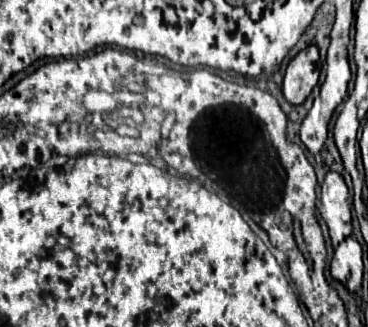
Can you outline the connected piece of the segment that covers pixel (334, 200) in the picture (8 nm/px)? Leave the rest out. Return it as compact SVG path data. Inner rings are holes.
M336 171L326 173L326 179L322 183L320 201L322 201L320 215L326 221L332 245L336 247L340 241L344 241L344 237L352 233L350 193L340 173Z

